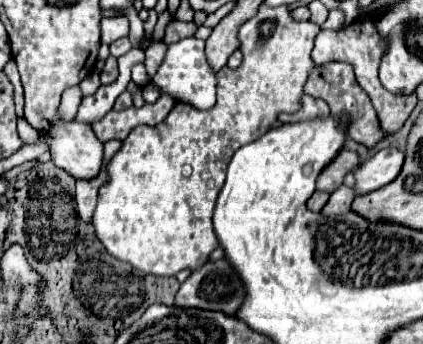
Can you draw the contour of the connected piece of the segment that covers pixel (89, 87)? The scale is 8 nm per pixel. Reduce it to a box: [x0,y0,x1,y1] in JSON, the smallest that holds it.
[79,74,101,96]

